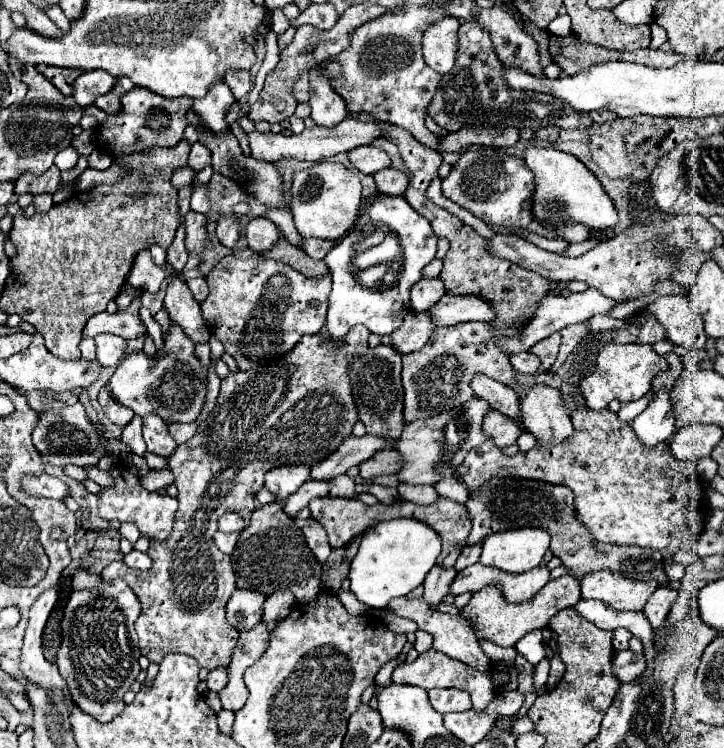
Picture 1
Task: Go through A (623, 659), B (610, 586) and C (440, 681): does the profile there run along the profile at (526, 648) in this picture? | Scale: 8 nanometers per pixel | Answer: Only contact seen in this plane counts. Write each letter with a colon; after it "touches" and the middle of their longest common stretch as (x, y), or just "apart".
A: apart
B: apart
C: apart

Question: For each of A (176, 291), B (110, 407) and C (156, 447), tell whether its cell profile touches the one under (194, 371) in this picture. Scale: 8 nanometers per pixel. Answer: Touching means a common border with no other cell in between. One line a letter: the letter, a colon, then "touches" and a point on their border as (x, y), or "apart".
A: touches (183, 330)
B: touches (118, 401)
C: touches (156, 415)

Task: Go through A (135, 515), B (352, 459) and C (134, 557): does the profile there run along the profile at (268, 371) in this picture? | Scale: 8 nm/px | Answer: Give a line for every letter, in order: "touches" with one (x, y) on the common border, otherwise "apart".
A: touches (173, 523)
B: touches (331, 452)
C: touches (139, 568)

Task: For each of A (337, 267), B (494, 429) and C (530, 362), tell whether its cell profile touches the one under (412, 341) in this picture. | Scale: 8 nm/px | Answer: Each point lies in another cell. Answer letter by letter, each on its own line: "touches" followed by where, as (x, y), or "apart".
A: touches (401, 323)
B: apart
C: apart

